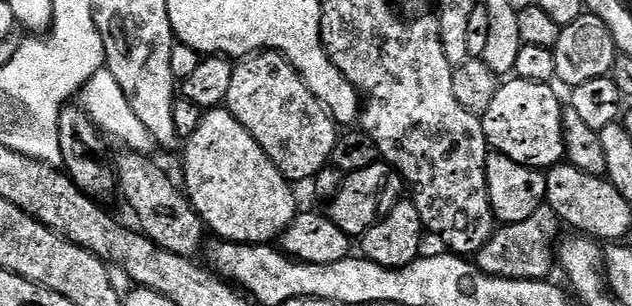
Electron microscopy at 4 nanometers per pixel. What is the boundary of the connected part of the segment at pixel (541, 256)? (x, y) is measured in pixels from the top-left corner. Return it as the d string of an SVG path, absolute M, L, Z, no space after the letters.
M543 204L528 216L528 220L520 220L516 224L502 224L490 235L488 241L478 250L476 264L486 274L497 278L511 278L512 280L532 280L533 278L549 279L556 270L556 243L559 241L560 223L556 212L551 206Z

